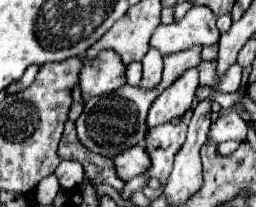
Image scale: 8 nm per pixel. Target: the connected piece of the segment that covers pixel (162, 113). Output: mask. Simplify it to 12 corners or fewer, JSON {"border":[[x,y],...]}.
{"border":[[198,68],[186,70],[152,102],[148,126],[192,106]]}

